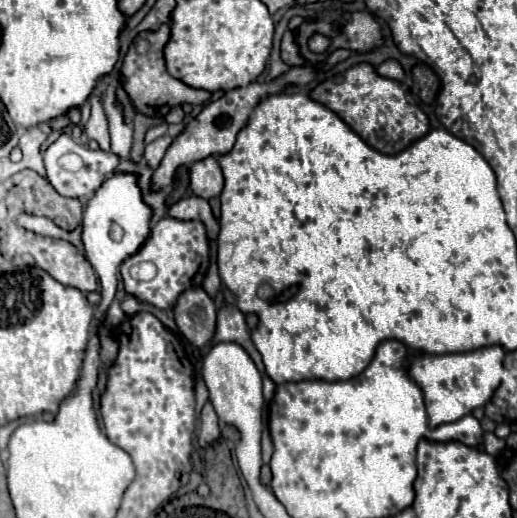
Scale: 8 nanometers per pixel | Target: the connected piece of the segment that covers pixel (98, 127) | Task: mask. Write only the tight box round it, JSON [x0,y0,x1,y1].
[83,93,109,151]

